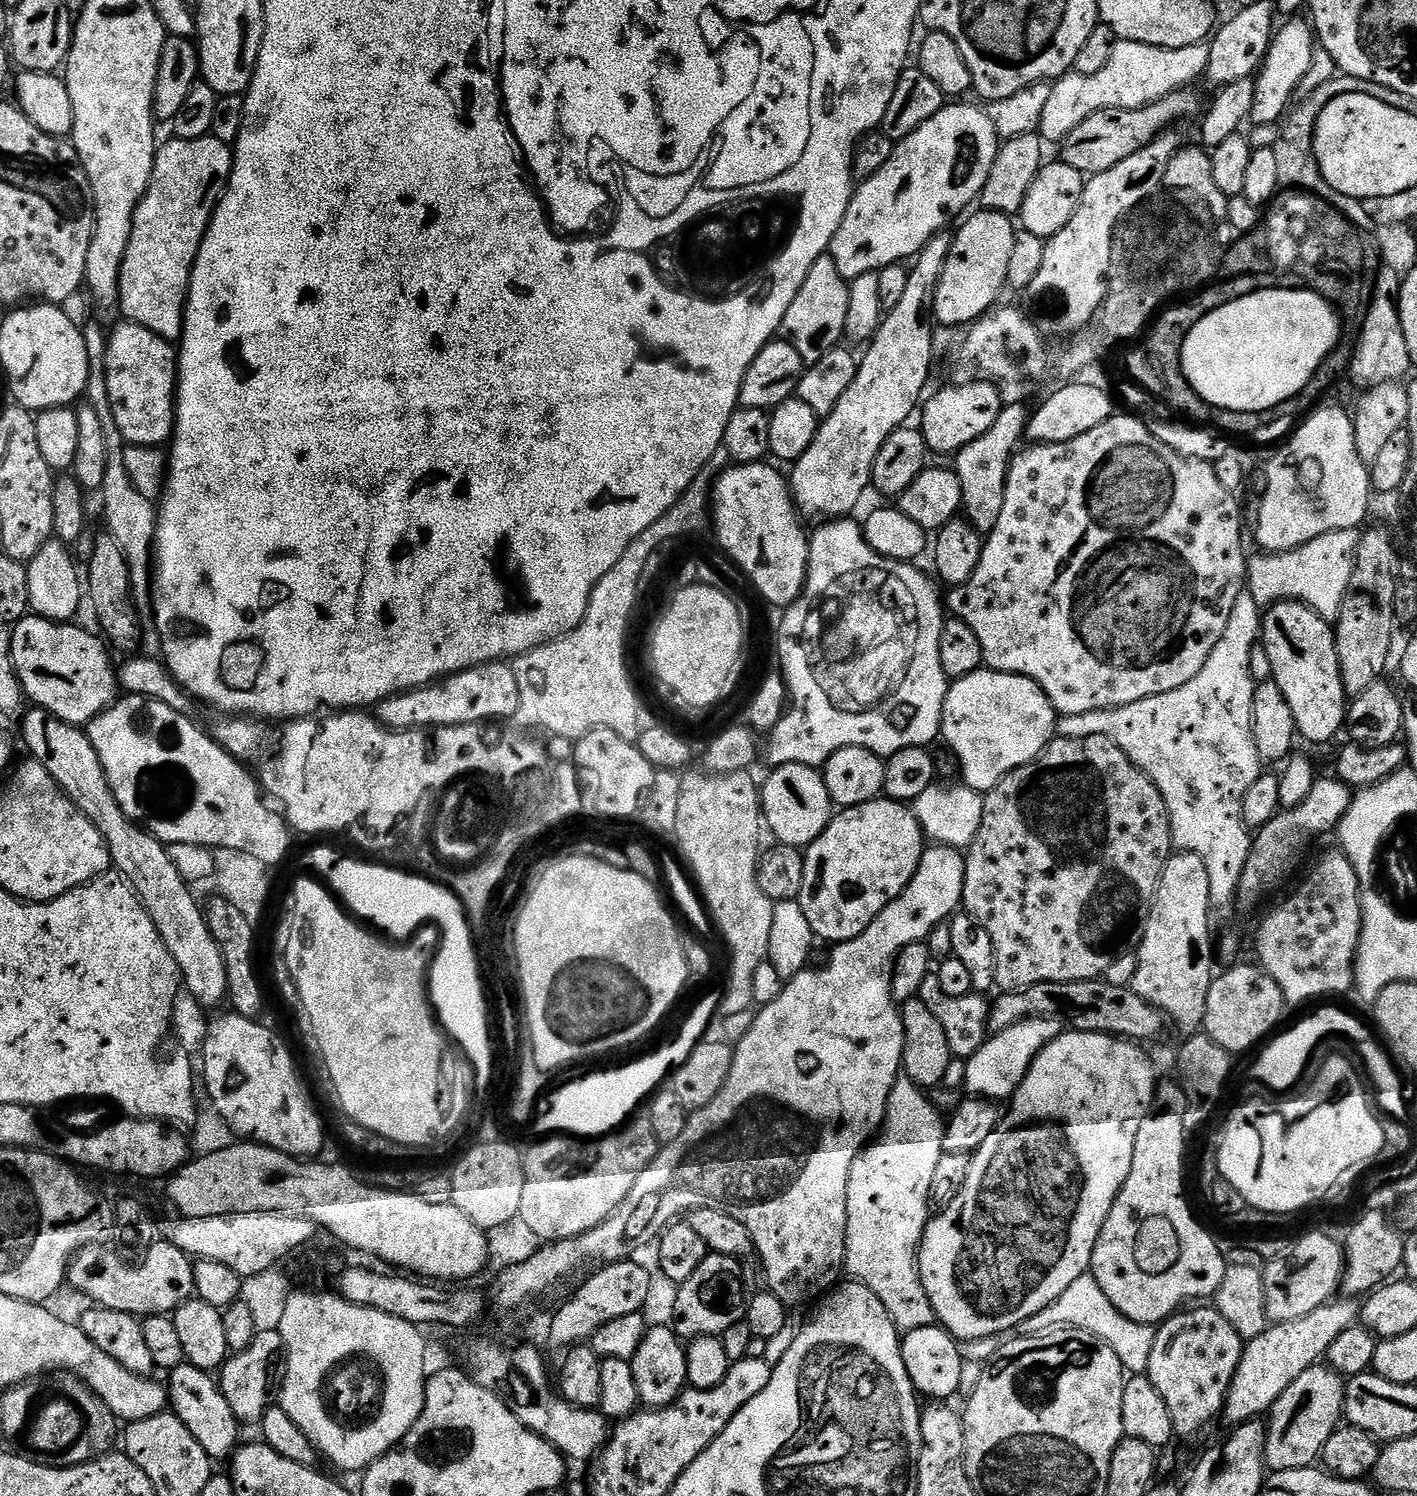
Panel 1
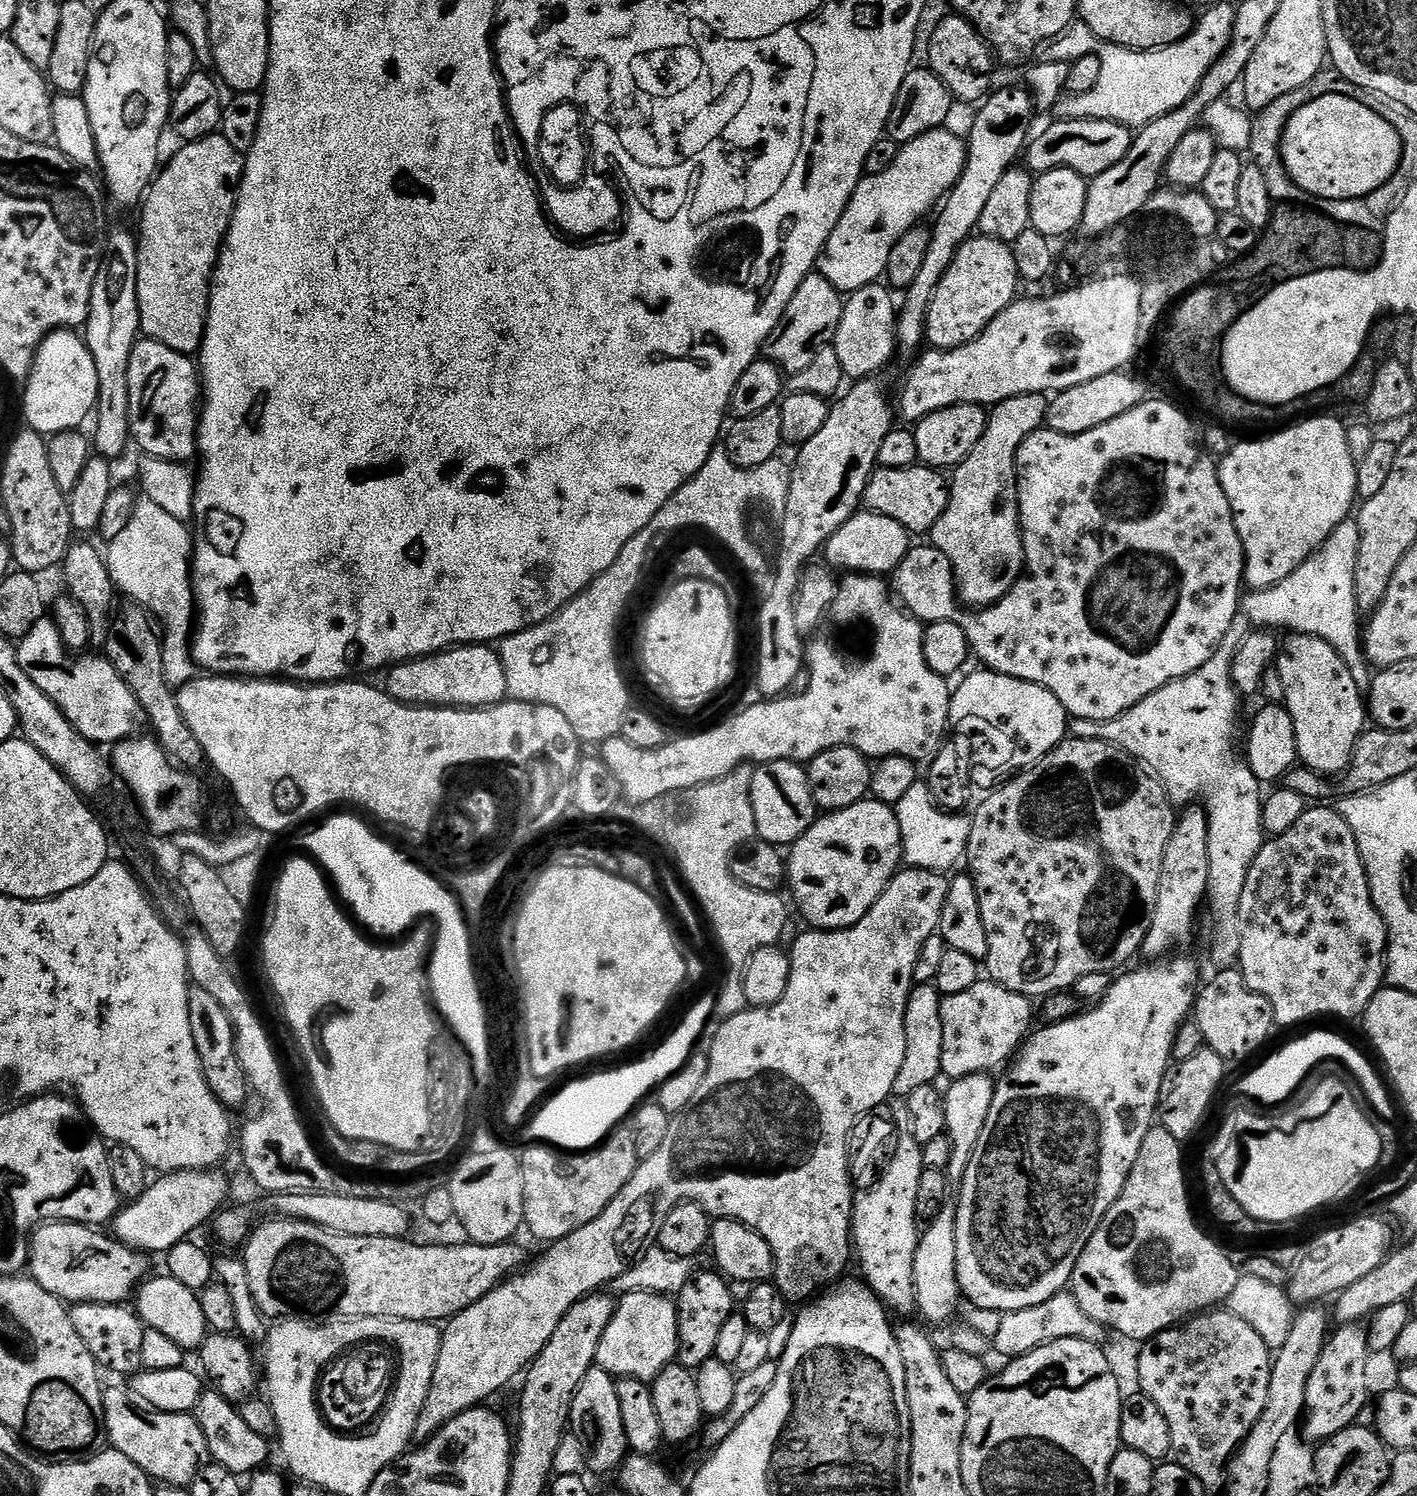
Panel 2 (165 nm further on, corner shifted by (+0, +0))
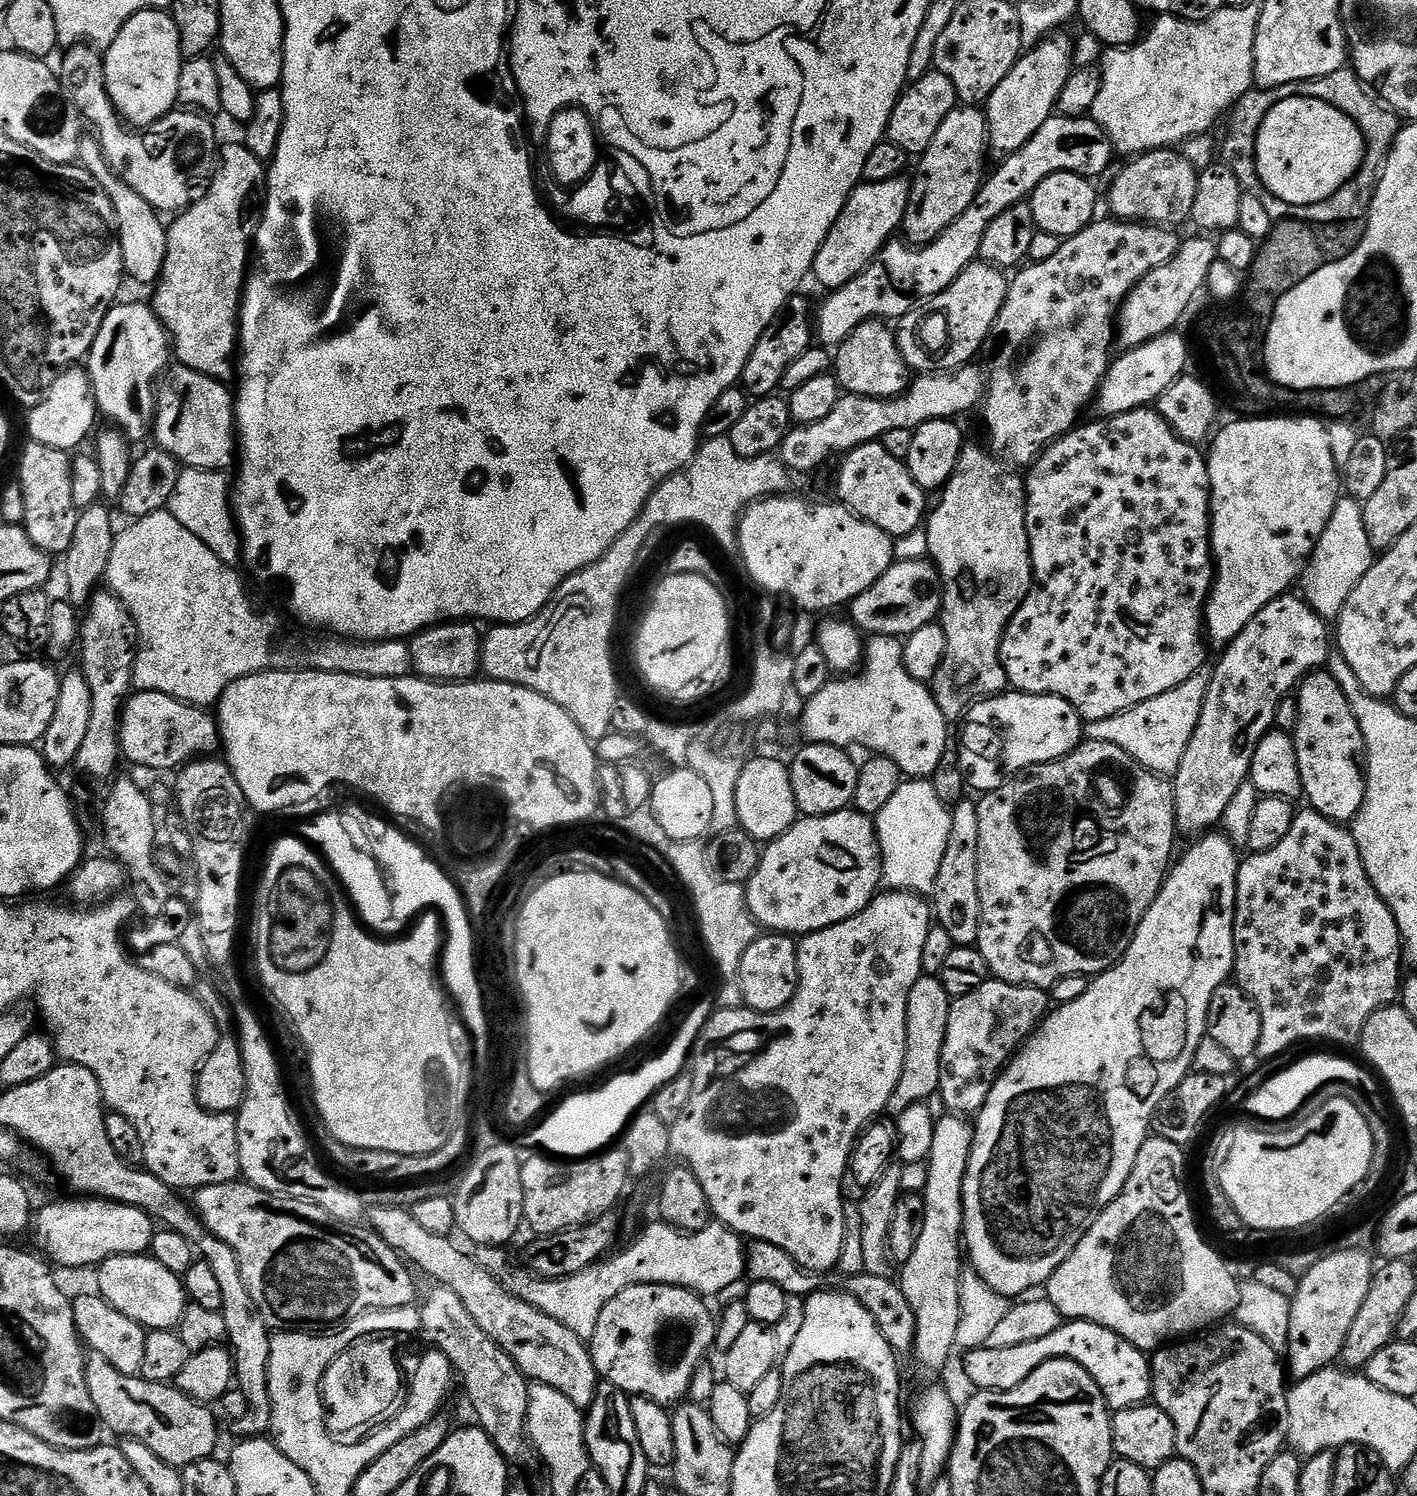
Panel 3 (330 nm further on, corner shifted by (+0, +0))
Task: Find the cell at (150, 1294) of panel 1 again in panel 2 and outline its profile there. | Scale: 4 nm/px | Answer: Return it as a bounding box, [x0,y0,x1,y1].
[27,1220,149,1305]

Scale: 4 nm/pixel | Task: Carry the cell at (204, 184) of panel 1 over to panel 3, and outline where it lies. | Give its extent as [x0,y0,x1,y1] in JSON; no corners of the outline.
[150,142,268,382]

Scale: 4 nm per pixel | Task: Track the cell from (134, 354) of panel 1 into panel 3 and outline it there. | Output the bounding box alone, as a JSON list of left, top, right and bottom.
[151,363,238,472]

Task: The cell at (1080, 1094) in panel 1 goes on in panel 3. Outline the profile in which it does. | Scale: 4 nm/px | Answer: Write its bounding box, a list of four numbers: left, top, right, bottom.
[962,834,1242,1298]

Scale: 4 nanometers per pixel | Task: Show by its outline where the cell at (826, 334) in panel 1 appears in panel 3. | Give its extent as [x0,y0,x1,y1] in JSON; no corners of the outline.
[740,294,814,398]

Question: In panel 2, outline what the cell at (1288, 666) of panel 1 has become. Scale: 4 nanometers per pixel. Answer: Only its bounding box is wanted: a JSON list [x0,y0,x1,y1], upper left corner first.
[1274,636,1366,777]

